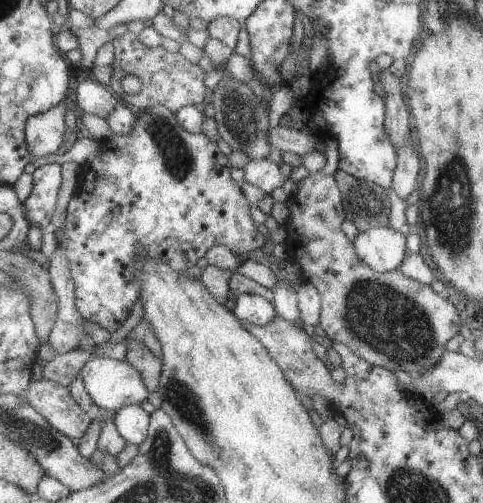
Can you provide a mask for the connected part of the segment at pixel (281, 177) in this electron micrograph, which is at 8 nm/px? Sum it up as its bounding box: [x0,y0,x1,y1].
[243,158,289,195]

